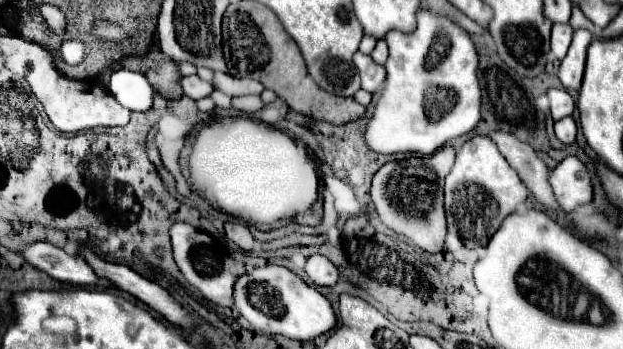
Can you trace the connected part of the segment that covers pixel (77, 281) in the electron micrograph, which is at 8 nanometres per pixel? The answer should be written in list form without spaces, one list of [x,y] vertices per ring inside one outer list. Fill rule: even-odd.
[[[43,241],[33,243],[21,255],[27,259],[27,263],[45,271],[47,275],[51,275],[61,283],[71,283],[79,287],[87,287],[87,285],[111,287],[111,281],[99,277],[83,257],[69,255],[51,243],[43,243]]]

